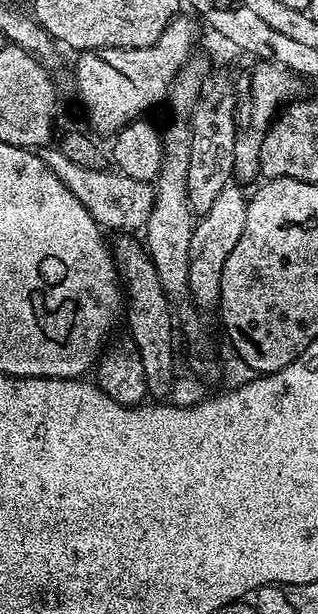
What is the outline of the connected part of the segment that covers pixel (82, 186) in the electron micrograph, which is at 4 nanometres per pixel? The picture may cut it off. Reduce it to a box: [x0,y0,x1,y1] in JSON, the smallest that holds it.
[39,147,156,230]

